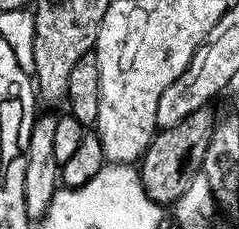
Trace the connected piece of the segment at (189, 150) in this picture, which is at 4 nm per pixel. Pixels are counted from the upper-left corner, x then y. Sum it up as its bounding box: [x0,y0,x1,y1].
[138,110,217,205]

